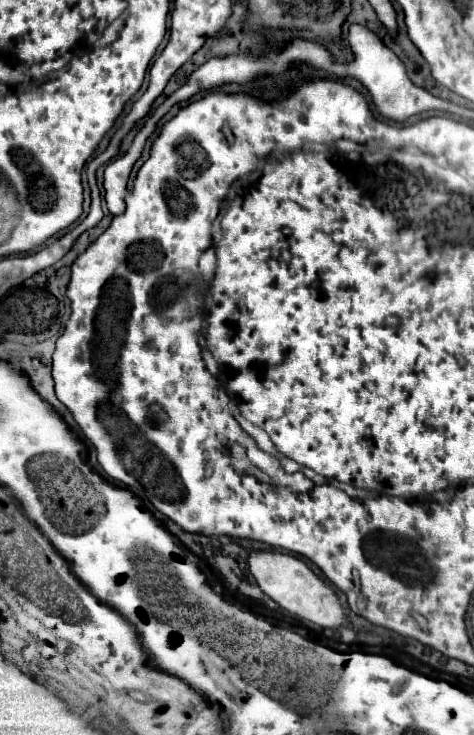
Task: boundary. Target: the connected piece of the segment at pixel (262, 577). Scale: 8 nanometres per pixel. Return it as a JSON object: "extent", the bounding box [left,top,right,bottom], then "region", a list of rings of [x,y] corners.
{"extent":[248,549,348,627],"region":[[[250,549],[248,551],[248,567],[250,567],[250,573],[254,575],[258,587],[286,611],[290,611],[302,619],[308,619],[320,627],[342,627],[348,623],[346,611],[340,605],[340,599],[332,591],[332,587],[326,581],[322,581],[318,575],[314,575],[306,567],[306,563],[300,561],[298,557],[274,553],[274,551]]]}

